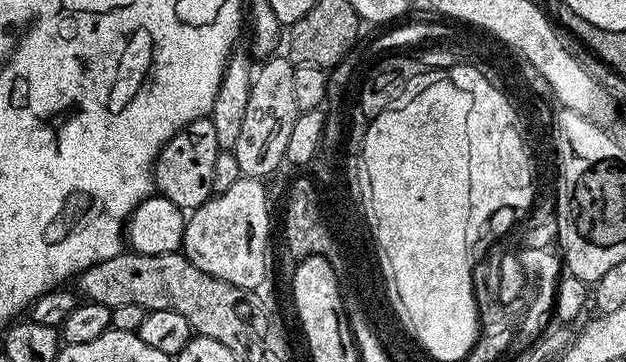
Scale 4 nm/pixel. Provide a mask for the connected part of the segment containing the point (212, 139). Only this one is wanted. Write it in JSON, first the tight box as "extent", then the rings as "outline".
{"extent":[154,118,220,211],"outline":[[[211,118],[190,121],[157,155],[154,168],[155,190],[178,205],[181,211],[197,211],[214,194],[214,161],[218,161],[220,152]]]}

